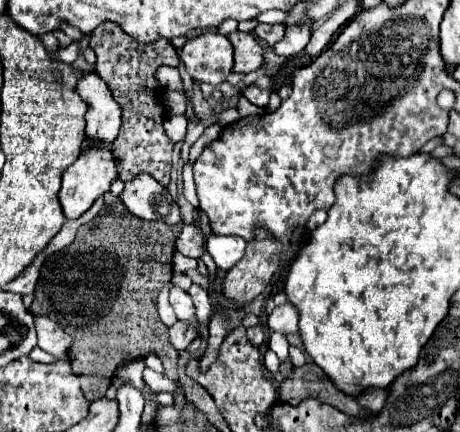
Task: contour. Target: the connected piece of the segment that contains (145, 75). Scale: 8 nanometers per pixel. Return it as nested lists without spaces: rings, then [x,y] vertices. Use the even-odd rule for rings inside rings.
[[[103,23],[91,33],[91,49],[97,55],[97,65],[93,71],[107,83],[111,95],[123,111],[119,139],[115,139],[115,143],[111,145],[119,179],[127,181],[133,179],[139,171],[147,171],[163,187],[167,187],[173,141],[167,137],[163,129],[167,111],[163,101],[159,99],[161,89],[155,79],[155,73],[161,65],[177,67],[177,51],[169,45],[167,39],[159,39],[155,43],[149,43],[147,47],[139,47],[139,43],[135,43],[135,39],[127,39],[127,35],[123,35],[123,29],[115,27],[115,23]]]

